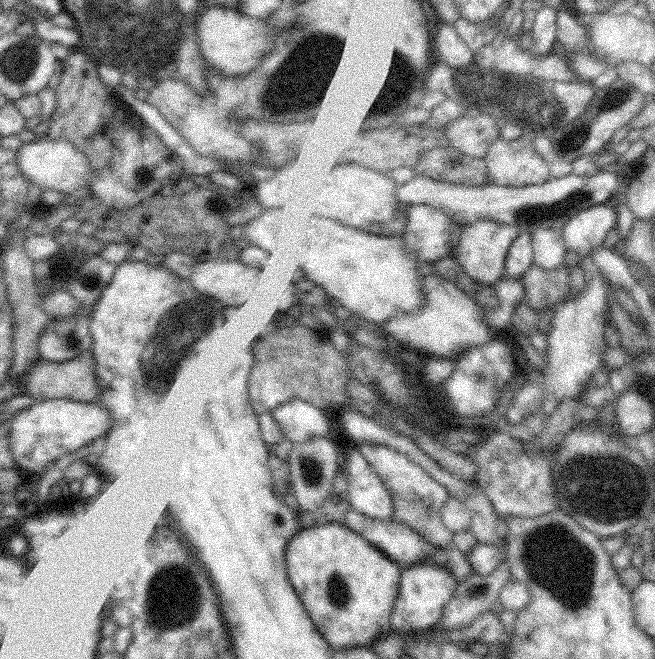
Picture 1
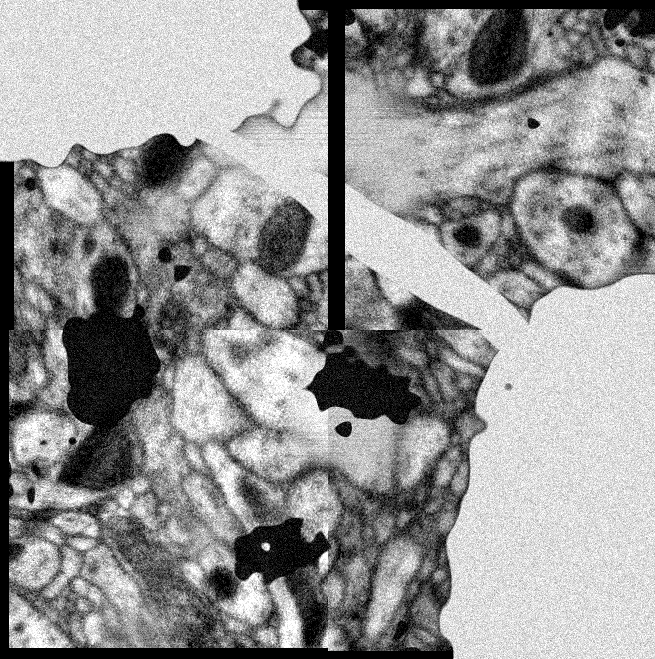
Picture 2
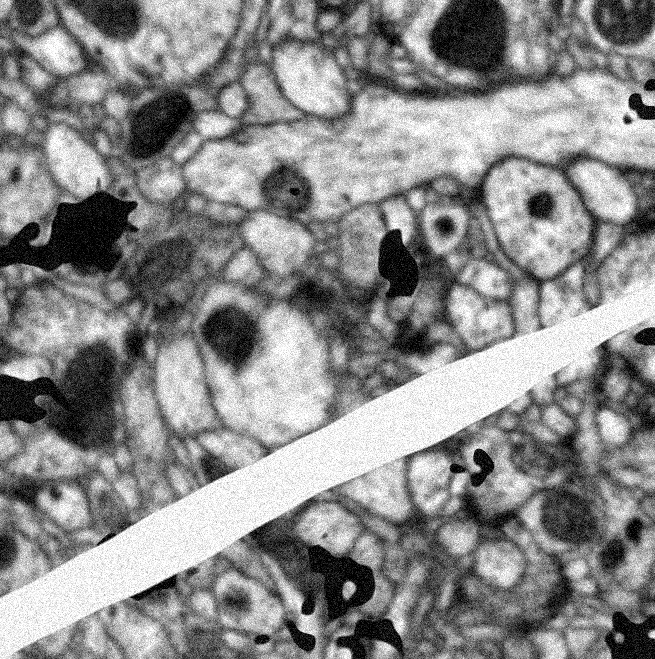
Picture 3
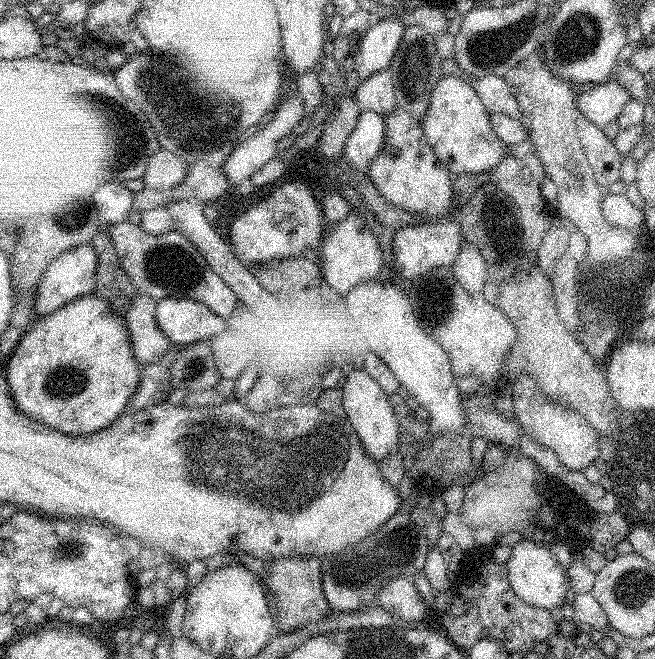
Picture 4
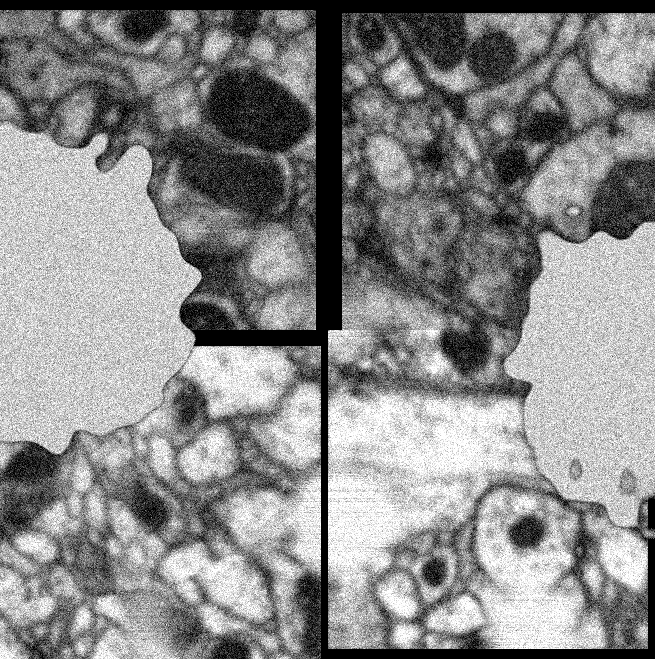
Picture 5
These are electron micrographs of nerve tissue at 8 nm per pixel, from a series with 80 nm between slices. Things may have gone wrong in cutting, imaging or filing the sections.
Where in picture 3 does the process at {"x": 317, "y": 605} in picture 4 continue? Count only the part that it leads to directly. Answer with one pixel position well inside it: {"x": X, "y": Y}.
{"x": 271, "y": 107}

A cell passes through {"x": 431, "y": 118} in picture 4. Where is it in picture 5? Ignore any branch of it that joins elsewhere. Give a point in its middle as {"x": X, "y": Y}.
{"x": 227, "y": 578}

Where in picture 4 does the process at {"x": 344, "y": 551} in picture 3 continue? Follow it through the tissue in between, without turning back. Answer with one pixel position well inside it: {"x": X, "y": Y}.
{"x": 406, "y": 171}

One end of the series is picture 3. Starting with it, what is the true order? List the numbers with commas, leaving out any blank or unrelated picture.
3, 2, 1, 5, 4

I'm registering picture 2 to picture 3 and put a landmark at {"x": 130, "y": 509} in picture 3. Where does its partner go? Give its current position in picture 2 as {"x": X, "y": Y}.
{"x": 146, "y": 533}

